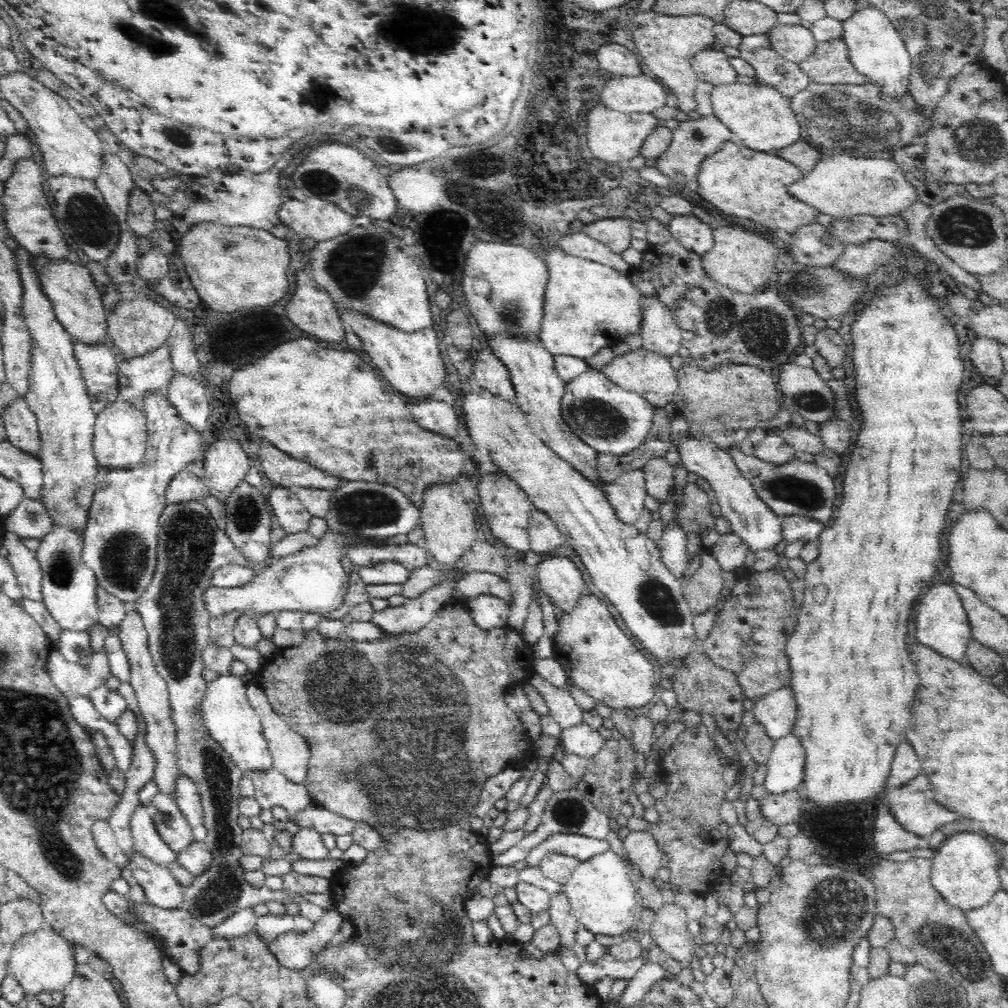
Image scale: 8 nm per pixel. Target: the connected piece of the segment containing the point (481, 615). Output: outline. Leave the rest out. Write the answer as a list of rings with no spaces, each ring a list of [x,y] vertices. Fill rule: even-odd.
[[[481,594],[466,600],[466,605],[475,623],[484,629],[506,627],[509,606],[506,601],[494,595]]]

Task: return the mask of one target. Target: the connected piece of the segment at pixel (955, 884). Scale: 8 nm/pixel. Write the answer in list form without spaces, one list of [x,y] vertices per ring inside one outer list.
[[[970,832],[958,834],[954,838],[948,837],[935,852],[938,850],[942,852],[936,856],[934,868],[931,868],[931,880],[934,889],[940,892],[946,902],[964,912],[990,904],[996,892],[1002,889],[1002,879],[998,872],[1002,856],[992,847],[986,836]]]

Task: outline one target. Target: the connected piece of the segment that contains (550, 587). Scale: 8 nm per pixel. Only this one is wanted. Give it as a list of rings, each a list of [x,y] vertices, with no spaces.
[[[544,555],[539,561],[540,564],[535,566],[537,586],[557,604],[561,612],[570,612],[580,596],[588,591],[582,572],[568,557]]]

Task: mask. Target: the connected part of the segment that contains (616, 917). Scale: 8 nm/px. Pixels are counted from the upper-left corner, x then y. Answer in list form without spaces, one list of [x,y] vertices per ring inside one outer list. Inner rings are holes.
[[[611,849],[605,850],[588,860],[581,861],[574,869],[568,882],[564,883],[562,886],[564,894],[568,896],[574,916],[576,916],[579,925],[584,926],[584,928],[594,934],[625,936],[638,920],[641,905],[637,893],[636,881],[630,873],[630,865],[628,861],[624,860],[624,857],[620,857]]]

